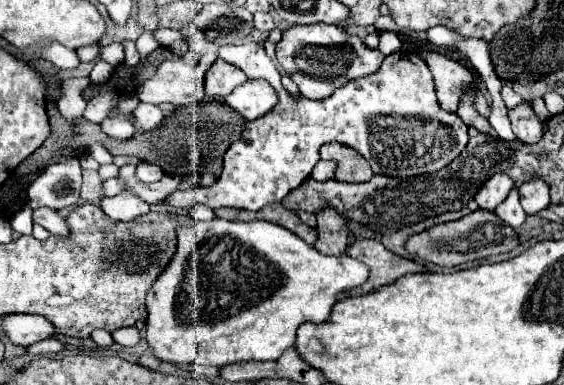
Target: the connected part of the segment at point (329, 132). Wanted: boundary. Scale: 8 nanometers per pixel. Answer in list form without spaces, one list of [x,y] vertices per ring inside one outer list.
[[[242,44],[242,46],[224,46],[220,50],[220,58],[238,66],[248,78],[264,78],[268,80],[278,96],[278,106],[268,112],[266,116],[248,122],[240,140],[234,142],[226,154],[224,154],[224,170],[216,184],[208,188],[190,188],[190,190],[178,190],[174,196],[168,196],[168,204],[180,206],[180,208],[192,208],[194,204],[208,204],[212,210],[220,206],[228,208],[240,208],[240,210],[260,210],[266,204],[282,202],[282,198],[298,188],[312,172],[316,164],[318,148],[326,142],[340,142],[350,148],[354,148],[358,154],[362,154],[374,174],[380,176],[396,176],[396,178],[408,178],[408,176],[422,176],[438,172],[440,168],[448,166],[468,144],[468,126],[454,114],[444,112],[440,104],[436,104],[436,92],[432,84],[432,74],[428,72],[426,62],[420,58],[418,52],[412,50],[400,50],[384,58],[380,70],[372,76],[350,80],[346,86],[336,90],[326,100],[292,100],[292,96],[282,88],[280,74],[272,60],[266,56],[264,48],[260,44]]]

